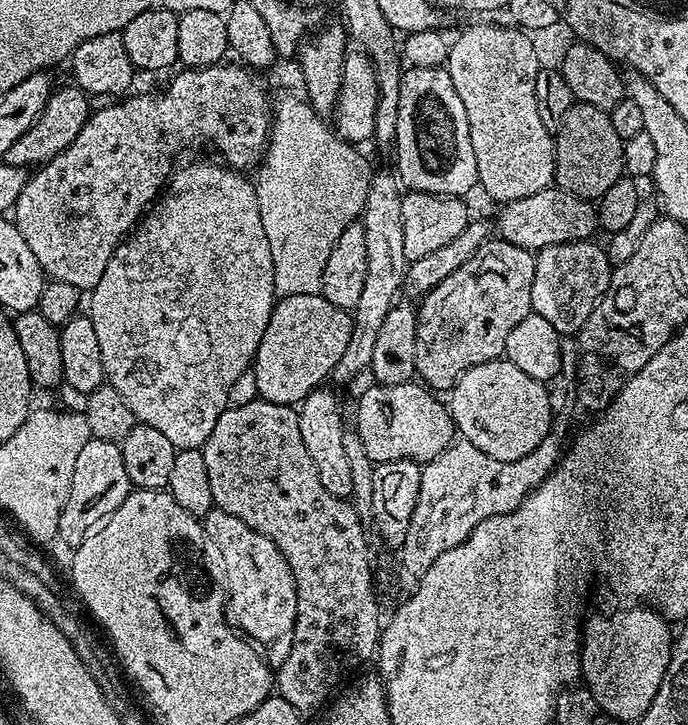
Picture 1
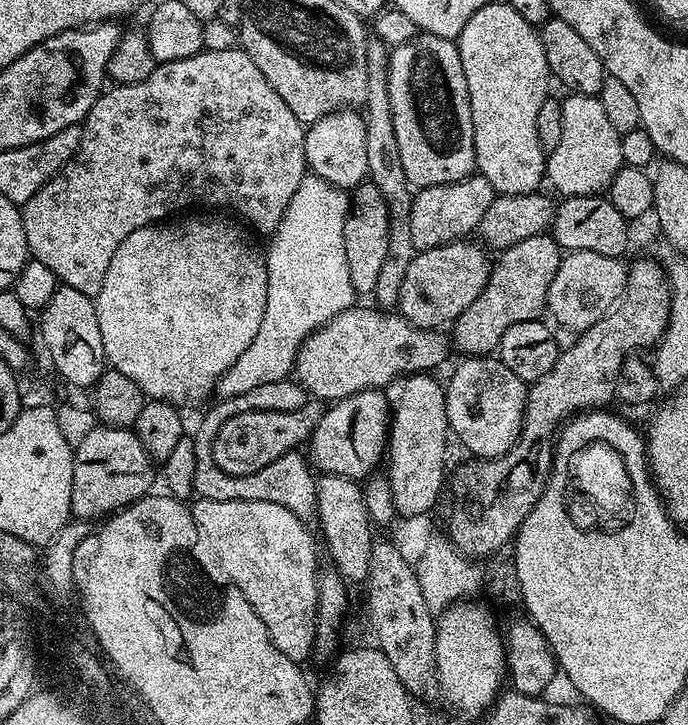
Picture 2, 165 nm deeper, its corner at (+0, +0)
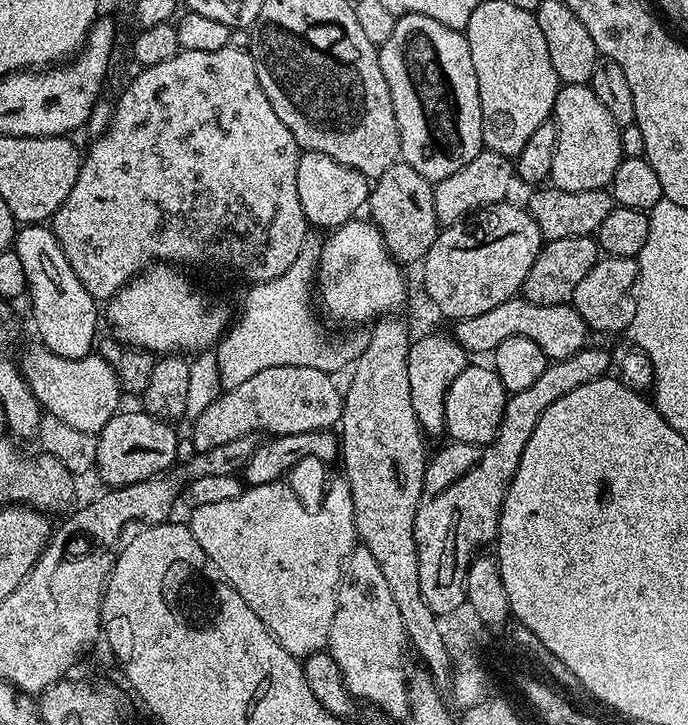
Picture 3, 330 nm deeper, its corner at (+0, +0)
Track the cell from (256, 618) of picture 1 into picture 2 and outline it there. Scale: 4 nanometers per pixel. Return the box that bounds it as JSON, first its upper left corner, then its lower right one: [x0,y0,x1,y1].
[190,498,320,662]

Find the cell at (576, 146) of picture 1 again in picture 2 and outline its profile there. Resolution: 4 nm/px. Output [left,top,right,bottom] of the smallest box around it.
[546,94,624,197]

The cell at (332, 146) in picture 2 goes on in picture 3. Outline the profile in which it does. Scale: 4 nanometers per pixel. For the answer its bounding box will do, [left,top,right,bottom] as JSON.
[298,151,370,230]

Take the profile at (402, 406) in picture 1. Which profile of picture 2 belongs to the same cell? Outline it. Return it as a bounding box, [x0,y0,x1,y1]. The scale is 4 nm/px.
[310,388,390,482]

